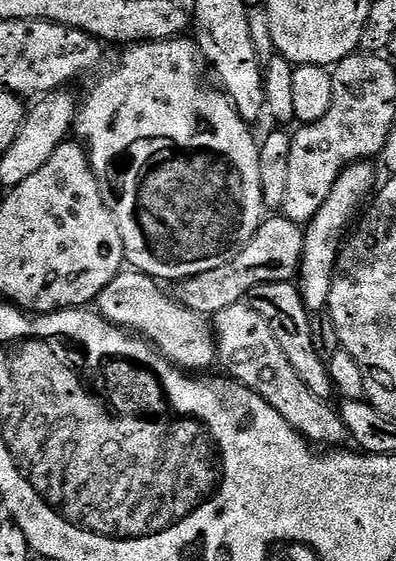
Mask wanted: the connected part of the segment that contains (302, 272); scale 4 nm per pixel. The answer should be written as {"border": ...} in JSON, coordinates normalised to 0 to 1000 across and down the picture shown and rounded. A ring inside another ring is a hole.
{"border":[[[899,291],[879,298],[848,319],[828,357],[811,360],[798,383],[775,399],[768,417],[765,467],[758,471],[753,510],[768,544],[780,556],[808,558],[828,545],[833,515],[843,496],[843,478],[854,469],[854,440],[846,440],[848,424],[859,410],[889,390],[889,381],[909,369],[919,353],[927,357],[942,346],[949,326],[949,305],[929,291]],[[932,346],[932,348],[929,348]],[[929,348],[929,349],[927,349]],[[841,474],[841,476],[838,476]]]}

